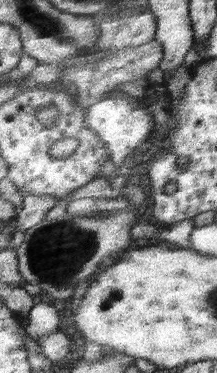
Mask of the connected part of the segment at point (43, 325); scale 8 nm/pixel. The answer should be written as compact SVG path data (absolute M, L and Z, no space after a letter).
M48 299L34 305L28 315L30 324L27 333L37 340L60 331L58 327L62 325L62 317L58 310L59 304Z

